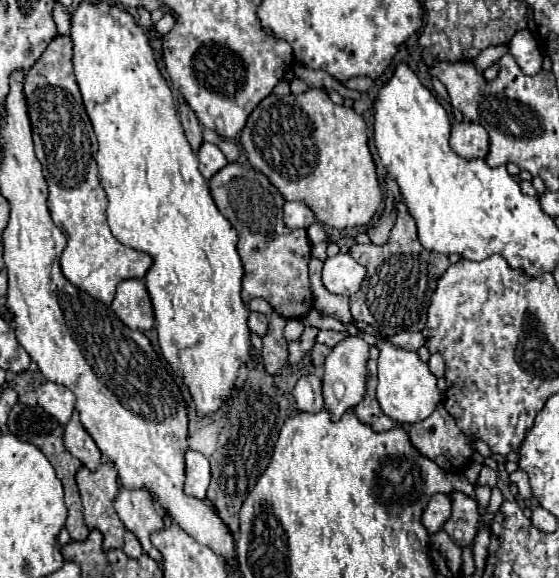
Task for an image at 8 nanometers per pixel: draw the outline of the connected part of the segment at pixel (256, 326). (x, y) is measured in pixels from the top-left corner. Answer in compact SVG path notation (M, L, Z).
M251 313L249 315L249 329L251 329L251 333L265 337L267 331L269 331L269 319L261 313Z

